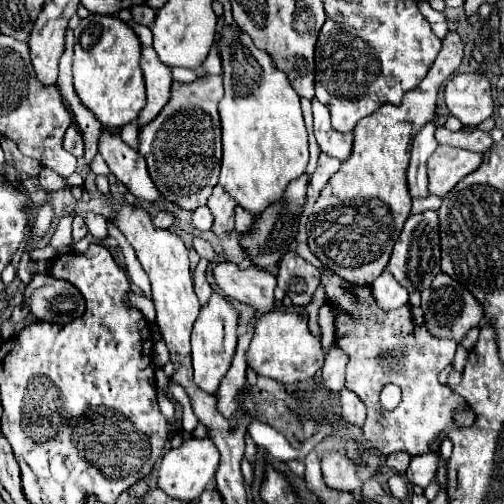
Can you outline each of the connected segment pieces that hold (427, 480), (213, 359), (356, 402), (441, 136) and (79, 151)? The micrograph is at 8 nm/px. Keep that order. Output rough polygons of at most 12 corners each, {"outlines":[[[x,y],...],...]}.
{"outlines":[[[414,455],[408,481],[426,489],[434,479],[438,455]],[[212,293],[192,331],[194,383],[218,391],[238,315]],[[340,391],[344,417],[362,427],[366,405],[356,393]],[[480,129],[436,131],[438,143],[486,153],[494,143]],[[70,125],[64,135],[64,149],[74,157],[84,155],[84,141]]]}

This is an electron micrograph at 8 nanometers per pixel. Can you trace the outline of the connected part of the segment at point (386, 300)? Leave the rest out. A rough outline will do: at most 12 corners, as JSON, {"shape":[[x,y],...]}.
{"shape":[[384,271],[370,287],[382,309],[408,303],[408,291]]}

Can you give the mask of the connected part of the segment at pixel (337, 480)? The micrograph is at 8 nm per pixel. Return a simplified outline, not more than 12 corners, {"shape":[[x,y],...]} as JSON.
{"shape":[[342,451],[320,459],[330,489],[356,493],[362,481],[356,465]]}

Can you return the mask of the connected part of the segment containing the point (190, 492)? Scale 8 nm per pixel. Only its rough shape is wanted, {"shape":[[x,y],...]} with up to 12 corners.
{"shape":[[190,439],[170,449],[158,487],[196,501],[218,469],[212,439]]}

